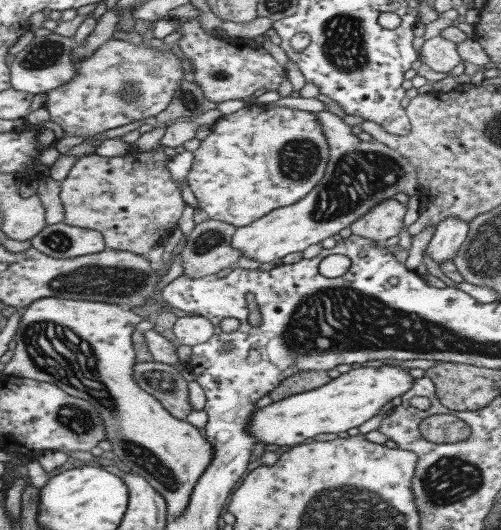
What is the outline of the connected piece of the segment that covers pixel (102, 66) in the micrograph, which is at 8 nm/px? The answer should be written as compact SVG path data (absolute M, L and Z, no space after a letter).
M112 39L95 49L89 57L79 61L75 78L47 92L48 99L43 107L49 111L50 121L59 124L64 132L69 133L69 136L88 138L111 128L119 128L135 120L143 120L163 112L182 80L183 64L173 53L149 47L143 42L135 45Z

